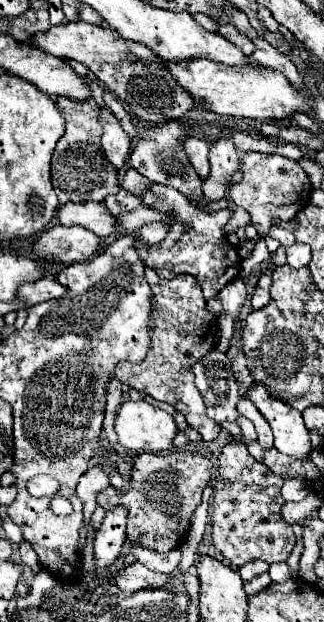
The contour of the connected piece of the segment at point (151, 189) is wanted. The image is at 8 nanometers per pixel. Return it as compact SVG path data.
M134 168L126 170L124 180L122 180L122 188L132 192L134 196L140 196L144 206L156 208L158 212L168 212L168 216L172 216L174 222L180 222L180 224L188 226L188 230L180 236L180 240L172 248L160 248L156 244L138 248L138 254L140 254L142 262L148 268L152 268L160 278L174 278L178 274L192 274L200 282L206 300L214 298L228 282L238 278L238 274L242 270L242 258L238 254L238 248L228 242L226 232L224 232L224 224L228 224L228 220L232 218L230 208L216 210L216 212L206 212L206 210L198 208L194 202L190 202L176 188L150 182L142 174L138 174Z

